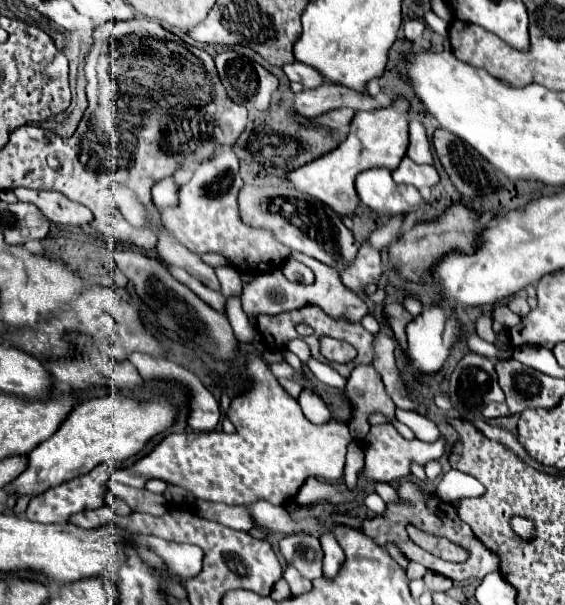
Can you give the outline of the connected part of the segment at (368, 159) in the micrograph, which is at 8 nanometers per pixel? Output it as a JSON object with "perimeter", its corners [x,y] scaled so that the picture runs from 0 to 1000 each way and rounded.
{"perimeter":[[[710,160],[696,174],[671,183],[632,183],[621,200],[621,220],[614,230],[596,246],[568,256],[565,263],[554,263],[550,269],[512,283],[504,302],[533,319],[561,326],[604,359],[628,355],[635,342],[628,293],[639,283],[667,276],[699,283],[720,250],[720,180],[724,170]]]}

